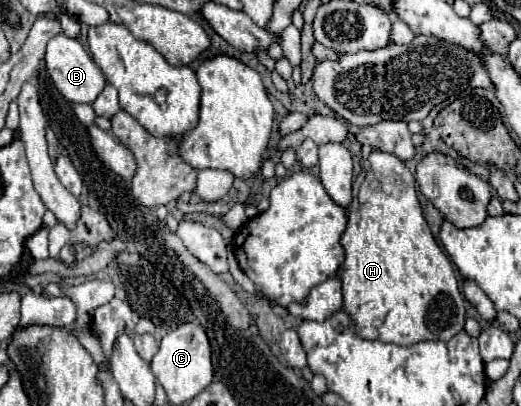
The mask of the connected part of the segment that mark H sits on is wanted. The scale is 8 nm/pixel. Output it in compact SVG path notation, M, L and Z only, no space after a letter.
M373 150L363 162L363 184L357 200L359 210L348 211L347 228L341 236L345 248L345 262L341 272L343 284L343 310L355 322L357 334L367 340L393 342L411 346L421 340L451 340L465 326L465 300L461 298L458 280L449 258L437 246L415 192L415 178L409 168L393 154Z

